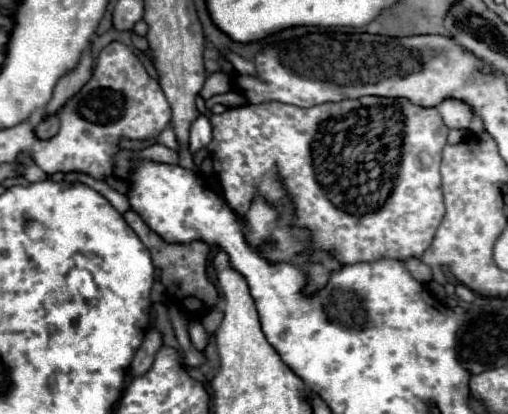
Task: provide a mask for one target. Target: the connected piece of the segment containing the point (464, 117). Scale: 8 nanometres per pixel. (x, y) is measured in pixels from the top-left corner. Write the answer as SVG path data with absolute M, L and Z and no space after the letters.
M445 99L437 111L441 113L445 125L449 129L459 129L459 131L467 131L469 129L469 123L471 123L471 109L467 103L463 101L457 101L457 99Z

